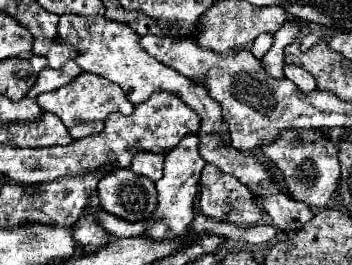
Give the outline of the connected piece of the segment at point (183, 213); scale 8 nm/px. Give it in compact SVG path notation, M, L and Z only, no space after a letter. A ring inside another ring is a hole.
M198 135L184 137L184 141L172 149L172 153L166 155L164 161L164 177L156 183L158 189L158 209L152 215L154 225L148 229L146 237L152 239L184 239L186 233L192 233L188 225L194 219L194 197L198 193L198 181L200 181L200 171L206 165L204 159L198 153Z

